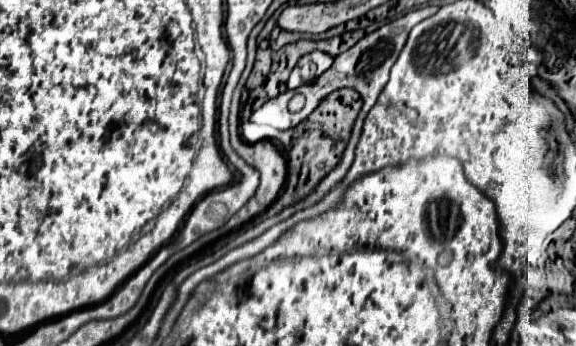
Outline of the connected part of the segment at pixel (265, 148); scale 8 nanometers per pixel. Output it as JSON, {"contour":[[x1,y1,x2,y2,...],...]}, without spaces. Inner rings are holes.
{"contour":[[233,111,233,115,231,115,231,119,229,119,229,131,231,131,231,147,235,149,235,153,237,153,239,157,245,159,247,165,251,165,251,167,255,167,255,169,259,171,261,183,259,183,255,195,251,197,251,201,247,201,245,207,239,209,239,211,237,211,237,213,219,229,219,233,229,233,231,229,235,229,235,227,247,223,249,219,253,219,255,215,259,215,261,211,265,211,265,209,275,201,277,193,281,191,281,187,283,187,283,183,285,183,285,175,287,175,287,163,285,163,285,159,281,157,281,153,279,153,269,141,253,143,253,145,251,145,251,143,243,143,241,135,239,135,239,131,237,131,237,115,235,115,235,111]]}

